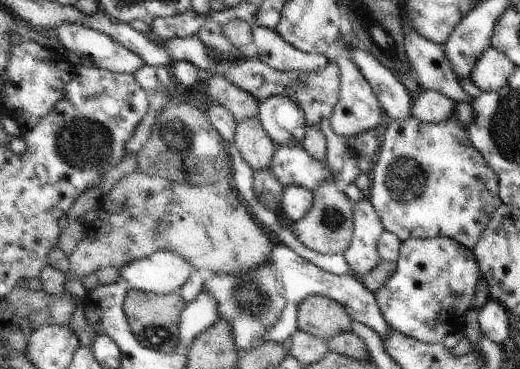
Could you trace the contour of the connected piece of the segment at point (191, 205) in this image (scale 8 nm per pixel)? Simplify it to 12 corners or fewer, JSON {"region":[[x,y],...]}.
{"region":[[139,171],[68,257],[69,281],[161,249],[244,276],[276,243],[225,177]]}

